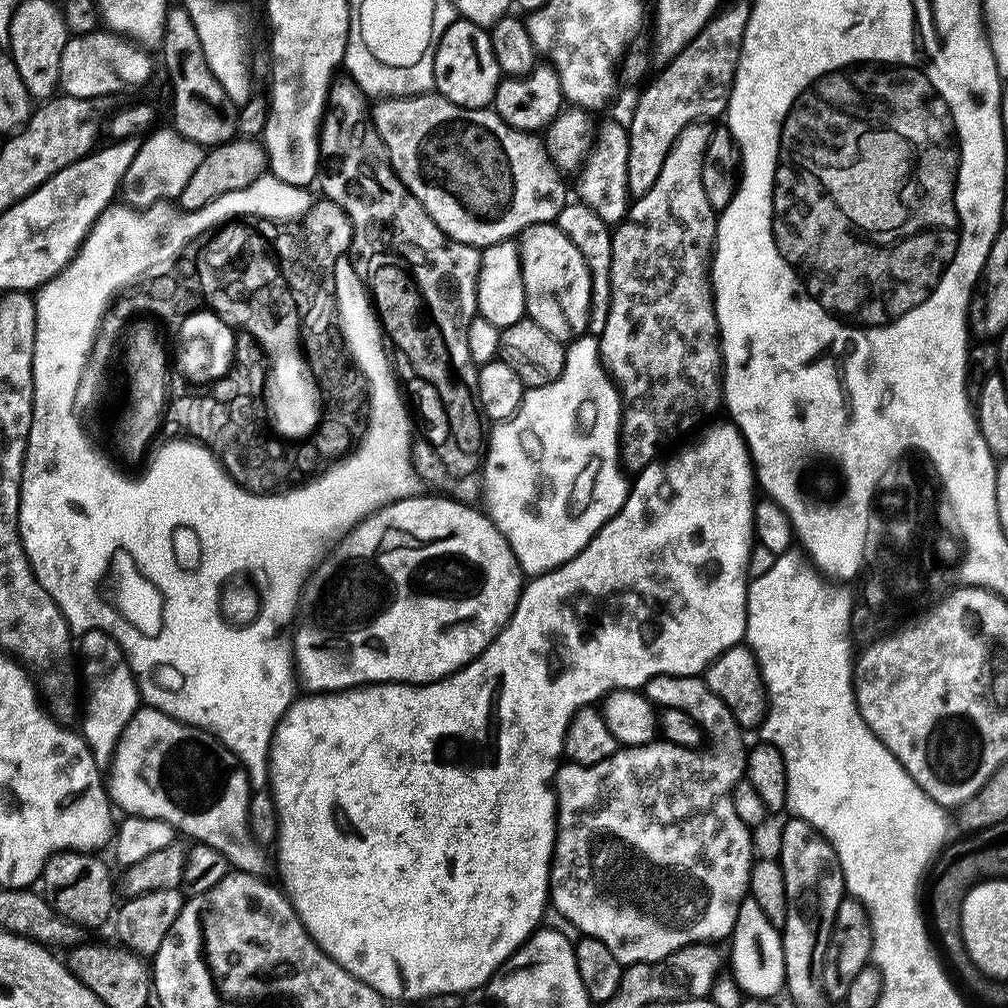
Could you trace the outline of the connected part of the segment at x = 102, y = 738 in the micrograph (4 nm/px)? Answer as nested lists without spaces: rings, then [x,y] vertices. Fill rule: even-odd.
[[[85,632],[79,637],[78,652],[79,655],[80,652],[84,655],[82,684],[83,687],[84,684],[88,687],[88,701],[85,704],[83,701],[82,704],[82,735],[97,765],[104,766],[109,763],[122,730],[126,730],[130,718],[141,707],[140,690],[136,686],[128,660],[124,657],[124,651],[112,636],[107,636],[104,632]]]

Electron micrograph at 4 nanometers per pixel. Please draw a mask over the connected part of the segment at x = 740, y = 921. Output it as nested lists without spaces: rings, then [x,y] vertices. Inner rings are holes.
[[[746,898],[739,906],[738,918],[730,937],[732,944],[732,977],[741,993],[757,999],[769,999],[782,992],[786,984],[785,952],[781,931],[762,913],[758,902]]]

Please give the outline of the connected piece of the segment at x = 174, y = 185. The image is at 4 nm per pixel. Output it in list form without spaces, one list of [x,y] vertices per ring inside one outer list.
[[[170,128],[152,135],[144,142],[142,140],[122,181],[122,194],[127,198],[125,201],[131,207],[141,208],[179,197],[196,168],[200,166],[205,153],[201,145],[185,140]]]

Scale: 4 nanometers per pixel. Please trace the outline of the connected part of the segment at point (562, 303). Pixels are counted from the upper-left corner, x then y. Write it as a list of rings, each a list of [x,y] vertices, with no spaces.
[[[531,224],[518,237],[527,319],[538,322],[556,340],[568,342],[588,332],[590,274],[578,246],[551,224]]]

